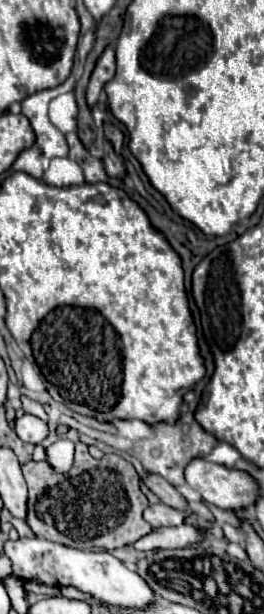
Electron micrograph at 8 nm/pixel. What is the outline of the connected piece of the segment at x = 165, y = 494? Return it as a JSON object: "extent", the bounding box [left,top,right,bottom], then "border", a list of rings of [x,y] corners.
{"extent":[141,474,187,510],"border":[[[147,474],[145,478],[141,478],[141,482],[143,482],[153,494],[157,494],[163,504],[167,504],[167,506],[171,506],[171,508],[177,508],[177,510],[187,508],[185,498],[183,498],[165,478],[161,478],[161,476],[157,476],[157,474]]]}

